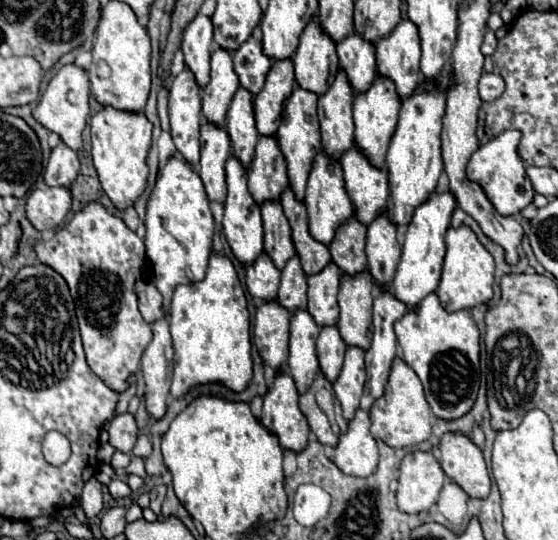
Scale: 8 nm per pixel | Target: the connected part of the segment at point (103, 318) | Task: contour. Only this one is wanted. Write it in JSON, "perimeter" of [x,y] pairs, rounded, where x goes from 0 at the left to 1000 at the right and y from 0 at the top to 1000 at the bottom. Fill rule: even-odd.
{"perimeter":[[[159,376],[95,439],[73,443],[63,465],[70,483],[106,502],[127,535],[159,683],[195,720],[228,724],[228,702],[246,691],[249,665],[271,635],[271,602],[253,587],[238,539],[242,517],[263,506],[256,446],[181,376]]]}

